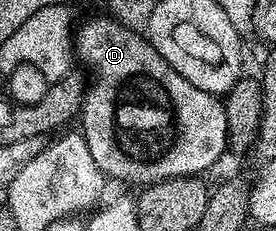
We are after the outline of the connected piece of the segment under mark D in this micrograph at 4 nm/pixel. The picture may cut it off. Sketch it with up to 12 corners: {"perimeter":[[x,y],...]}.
{"perimeter":[[90,17],[81,135],[112,182],[205,174],[225,104]]}

